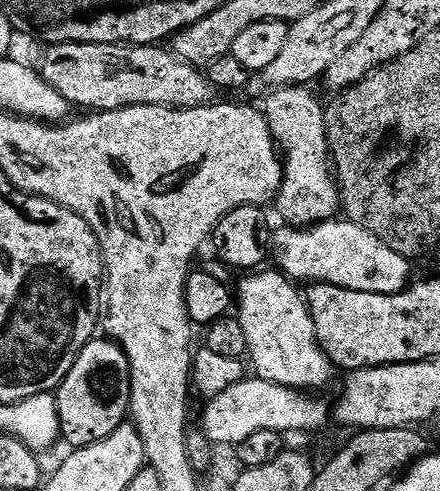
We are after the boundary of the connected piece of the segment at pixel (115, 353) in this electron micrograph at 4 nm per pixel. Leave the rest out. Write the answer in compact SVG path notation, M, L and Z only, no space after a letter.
M95 337L91 339L88 345L84 345L84 349L76 357L76 361L72 365L72 369L64 377L64 381L58 387L56 398L58 401L58 420L62 426L60 435L63 440L67 439L67 441L71 443L69 445L71 448L77 449L92 445L96 441L100 441L104 437L108 437L108 433L112 433L121 423L127 422L128 412L130 410L130 362L128 361L128 357L124 353L124 349L121 345L114 342L114 340L109 337Z

